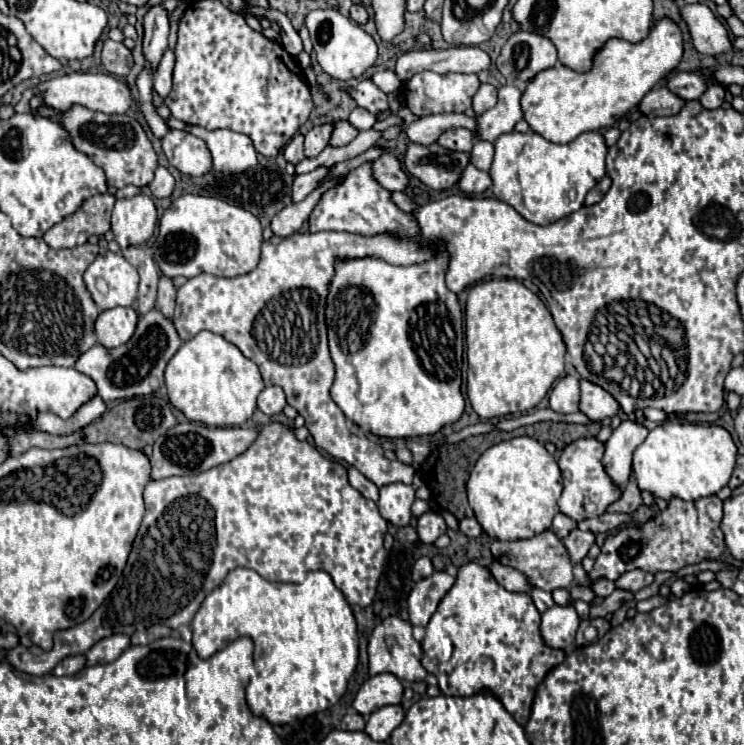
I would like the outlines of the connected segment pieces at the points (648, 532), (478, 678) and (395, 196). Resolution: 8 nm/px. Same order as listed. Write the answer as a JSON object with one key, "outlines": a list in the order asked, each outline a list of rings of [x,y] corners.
{"outlines":[[[[709,495],[691,503],[683,499],[669,499],[667,509],[657,513],[653,519],[609,535],[601,547],[601,555],[597,557],[593,571],[589,573],[589,579],[607,577],[615,581],[625,571],[633,569],[643,569],[649,573],[679,571],[685,565],[695,565],[705,559],[719,559],[719,555],[725,551],[723,531],[719,527],[721,517],[723,501],[717,495]]],[[[471,561],[459,567],[455,585],[425,625],[421,663],[427,673],[437,677],[443,695],[471,697],[481,689],[489,689],[501,697],[503,707],[515,721],[525,725],[539,683],[549,669],[565,659],[565,655],[555,655],[557,651],[543,643],[539,625],[541,615],[527,593],[503,589],[487,567]]],[[[395,191],[395,193],[391,193],[391,201],[401,209],[401,211],[405,211],[405,213],[409,213],[409,211],[413,211],[417,205],[413,203],[413,199],[407,195],[407,193],[403,193],[403,191]]]]}

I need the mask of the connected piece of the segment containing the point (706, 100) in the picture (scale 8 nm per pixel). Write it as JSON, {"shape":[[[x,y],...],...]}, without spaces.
{"shape":[[[719,85],[710,86],[704,94],[701,96],[701,105],[705,107],[705,109],[717,109],[717,107],[721,107],[721,103],[725,100],[726,89]]]}

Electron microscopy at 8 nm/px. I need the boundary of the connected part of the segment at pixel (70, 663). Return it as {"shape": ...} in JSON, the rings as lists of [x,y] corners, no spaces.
{"shape":[[[73,655],[73,657],[67,657],[63,659],[55,669],[53,669],[53,675],[61,677],[61,675],[75,675],[77,671],[81,671],[85,667],[85,657],[83,655]]]}

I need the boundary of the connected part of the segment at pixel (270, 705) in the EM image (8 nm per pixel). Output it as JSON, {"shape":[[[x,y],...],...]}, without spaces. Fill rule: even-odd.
{"shape":[[[237,567],[229,571],[225,581],[215,587],[199,607],[193,623],[193,647],[201,659],[221,651],[237,637],[251,637],[255,643],[257,675],[247,685],[247,705],[255,717],[271,725],[285,725],[301,717],[325,711],[335,705],[357,667],[357,623],[343,593],[335,587],[325,571],[311,571],[303,583],[273,583],[257,575],[253,569]]]}

